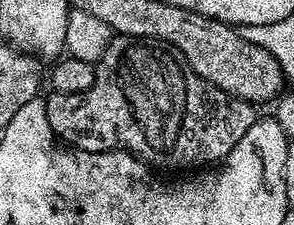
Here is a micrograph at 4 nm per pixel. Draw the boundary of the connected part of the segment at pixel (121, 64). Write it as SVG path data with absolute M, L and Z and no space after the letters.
M115 35L112 38L105 53L95 64L95 80L93 85L89 85L89 89L85 89L85 93L73 93L72 95L51 93L51 96L46 96L45 102L49 125L53 129L56 139L62 141L66 146L77 151L129 151L132 155L141 157L142 162L155 169L160 169L159 167L199 167L195 169L203 169L208 165L218 164L226 159L228 153L233 149L233 145L237 145L237 141L241 141L241 137L245 137L245 129L249 129L249 125L253 125L257 118L256 108L252 104L246 103L244 99L233 97L229 93L217 89L217 85L205 81L205 77L201 77L188 65L185 57L177 48L170 47L167 43L156 39L138 39L128 35Z

